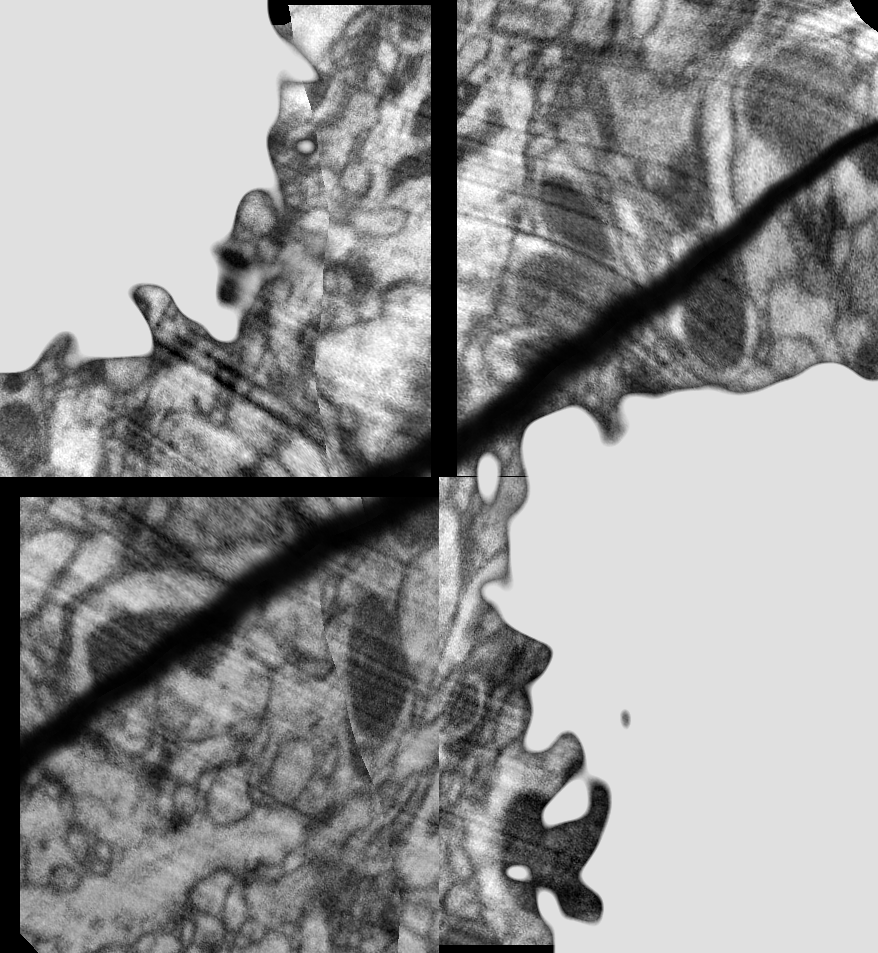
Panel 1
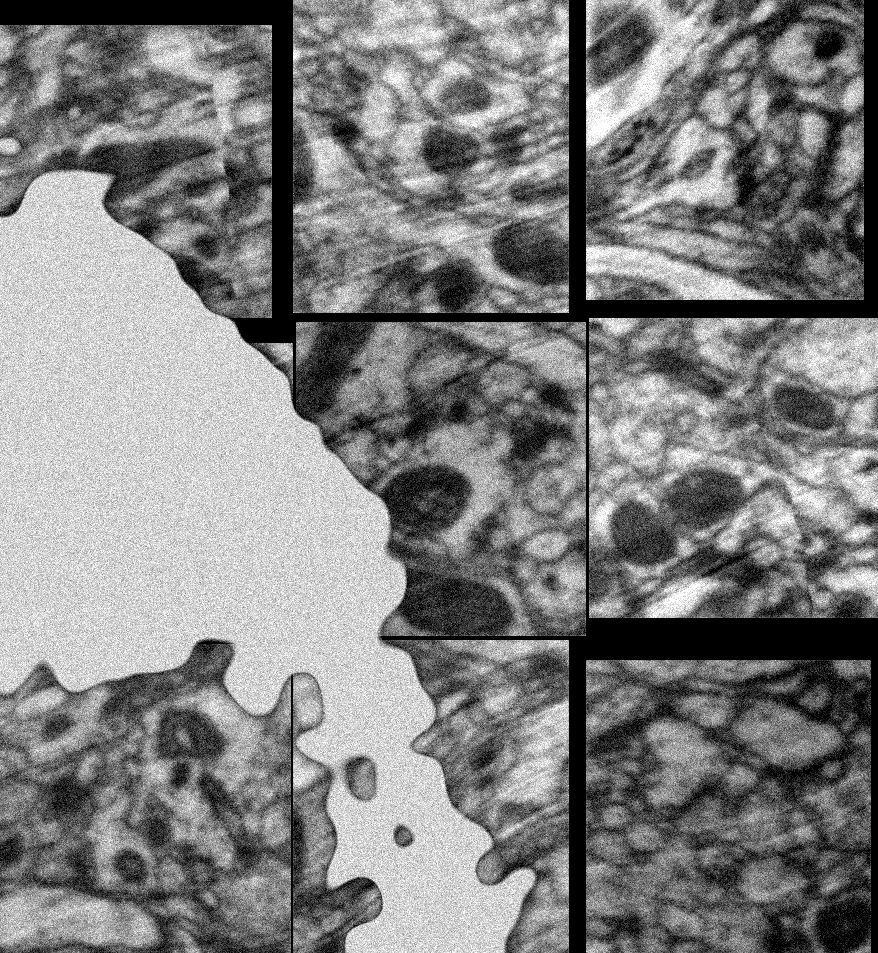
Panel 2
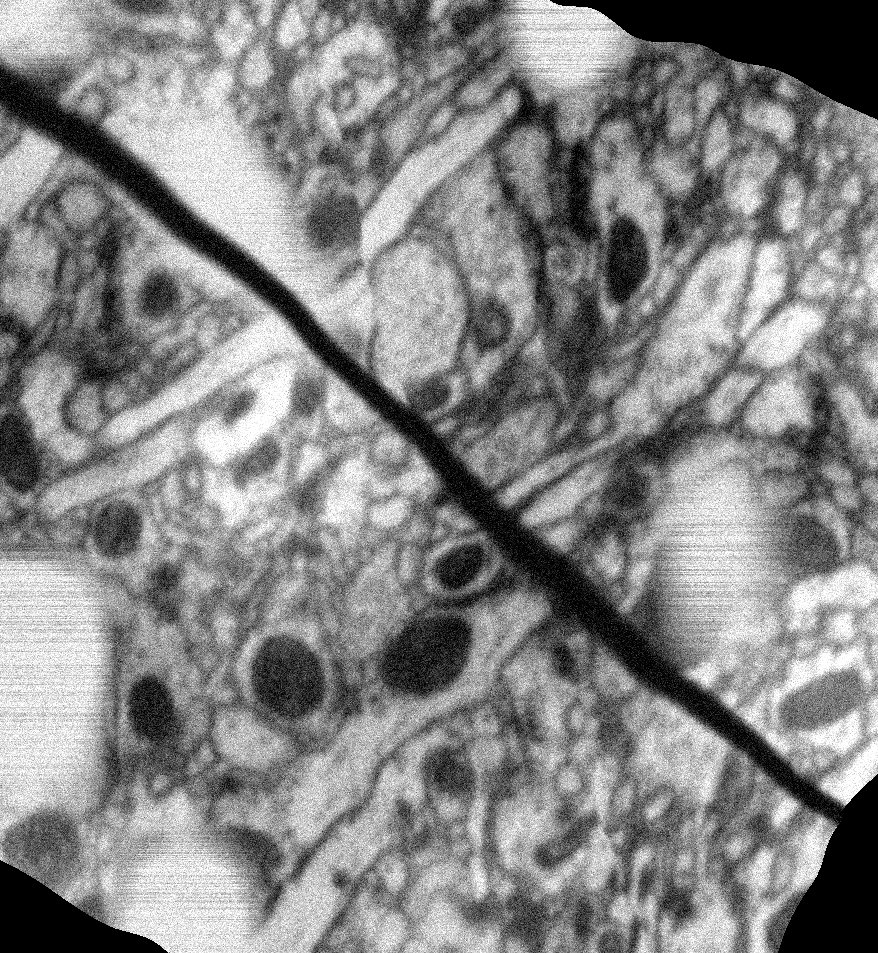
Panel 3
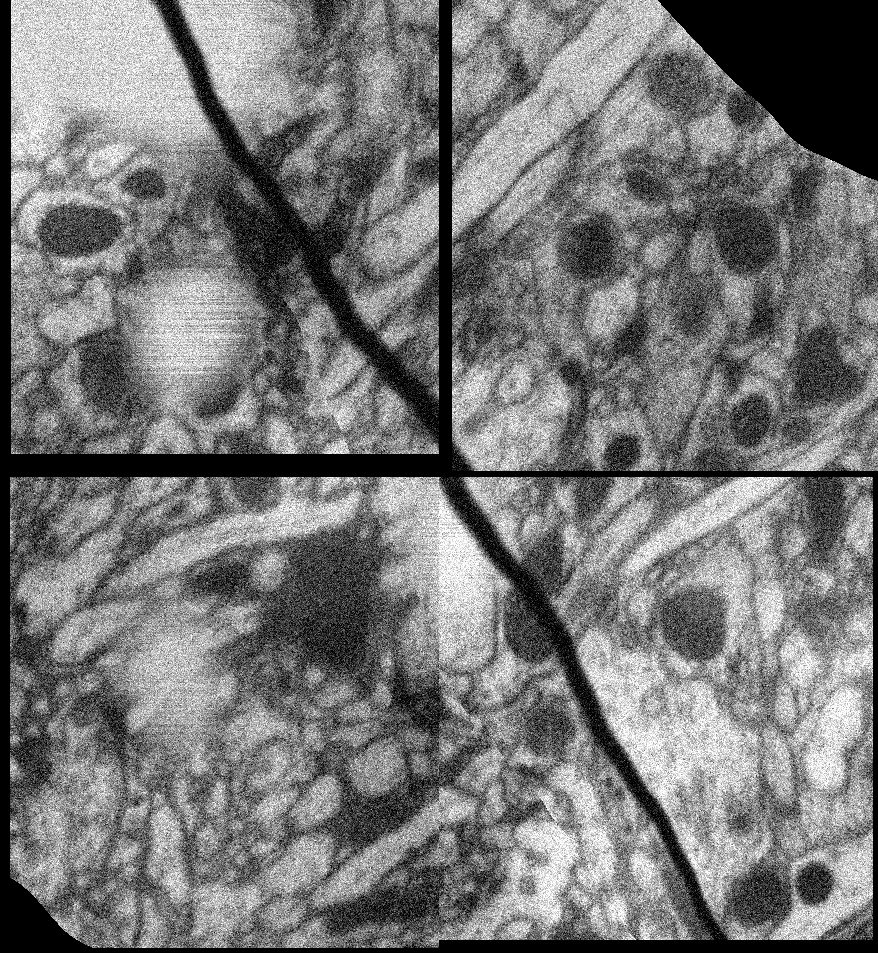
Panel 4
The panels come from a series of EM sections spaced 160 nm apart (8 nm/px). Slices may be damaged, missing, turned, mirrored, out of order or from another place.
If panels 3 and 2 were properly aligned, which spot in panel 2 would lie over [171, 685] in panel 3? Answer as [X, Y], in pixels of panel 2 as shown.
[401, 58]

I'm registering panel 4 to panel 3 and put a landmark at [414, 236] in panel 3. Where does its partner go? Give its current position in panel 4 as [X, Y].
[465, 666]

